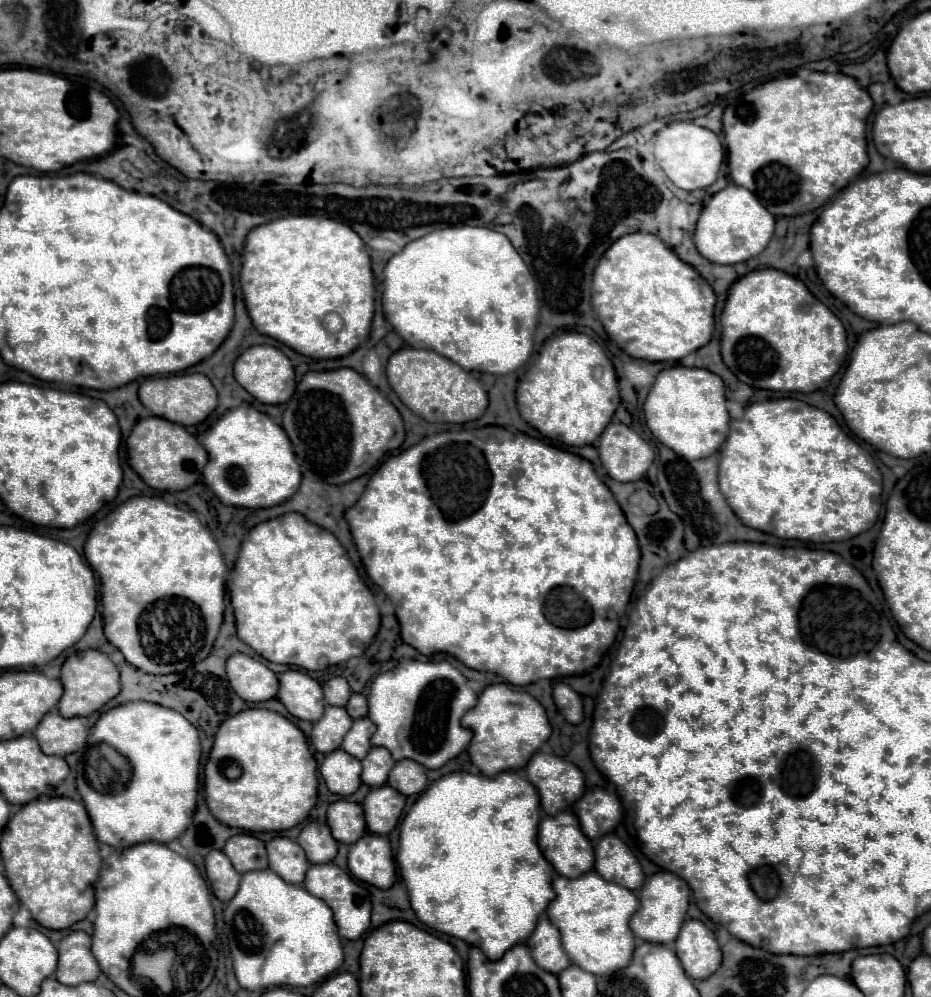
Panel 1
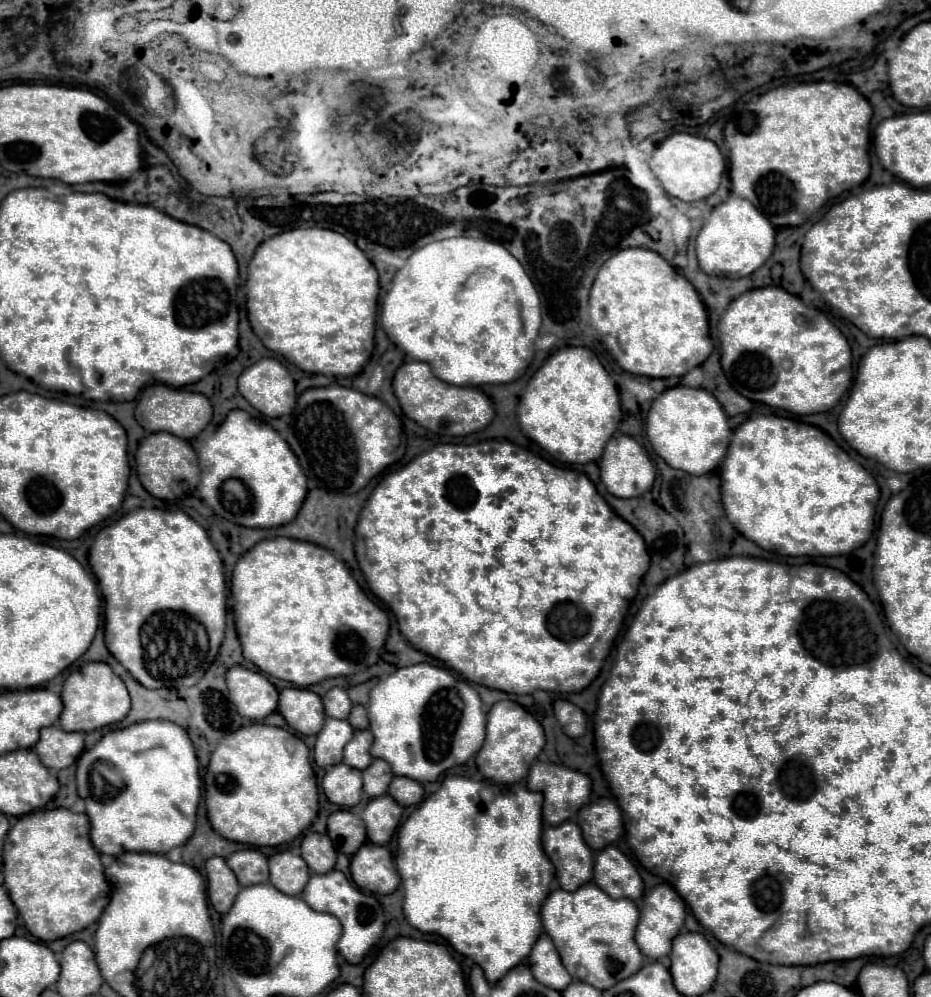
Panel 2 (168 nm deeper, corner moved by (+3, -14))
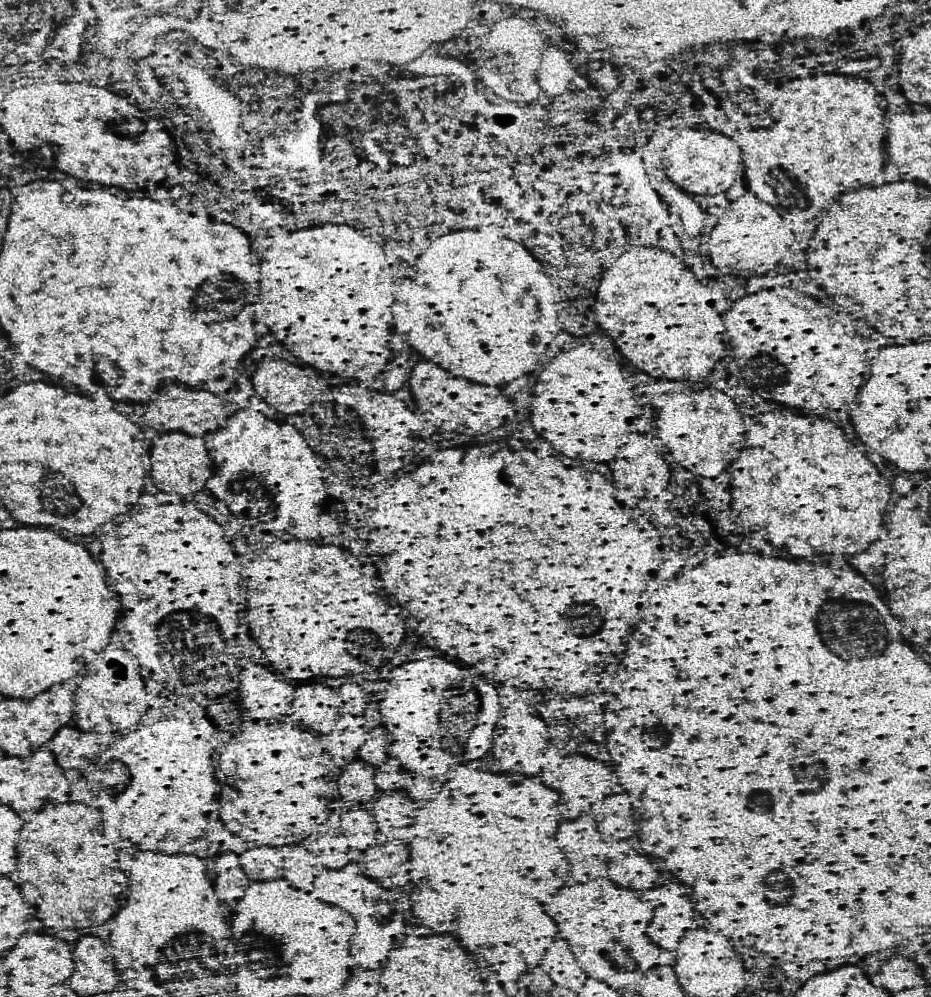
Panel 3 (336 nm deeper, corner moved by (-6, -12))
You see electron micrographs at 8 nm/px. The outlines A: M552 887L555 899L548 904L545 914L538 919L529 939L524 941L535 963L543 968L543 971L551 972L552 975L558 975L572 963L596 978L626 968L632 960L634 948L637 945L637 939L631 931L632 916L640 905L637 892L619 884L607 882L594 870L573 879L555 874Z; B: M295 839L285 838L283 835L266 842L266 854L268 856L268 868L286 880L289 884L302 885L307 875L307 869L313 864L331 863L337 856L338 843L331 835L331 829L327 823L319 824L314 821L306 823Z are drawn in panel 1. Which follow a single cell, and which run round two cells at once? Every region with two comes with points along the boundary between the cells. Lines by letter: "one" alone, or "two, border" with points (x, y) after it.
A: two, border (544, 914), (557, 928), (562, 949), (572, 962)
B: two, border (296, 840), (296, 843), (305, 852), (306, 860), (310, 864)

